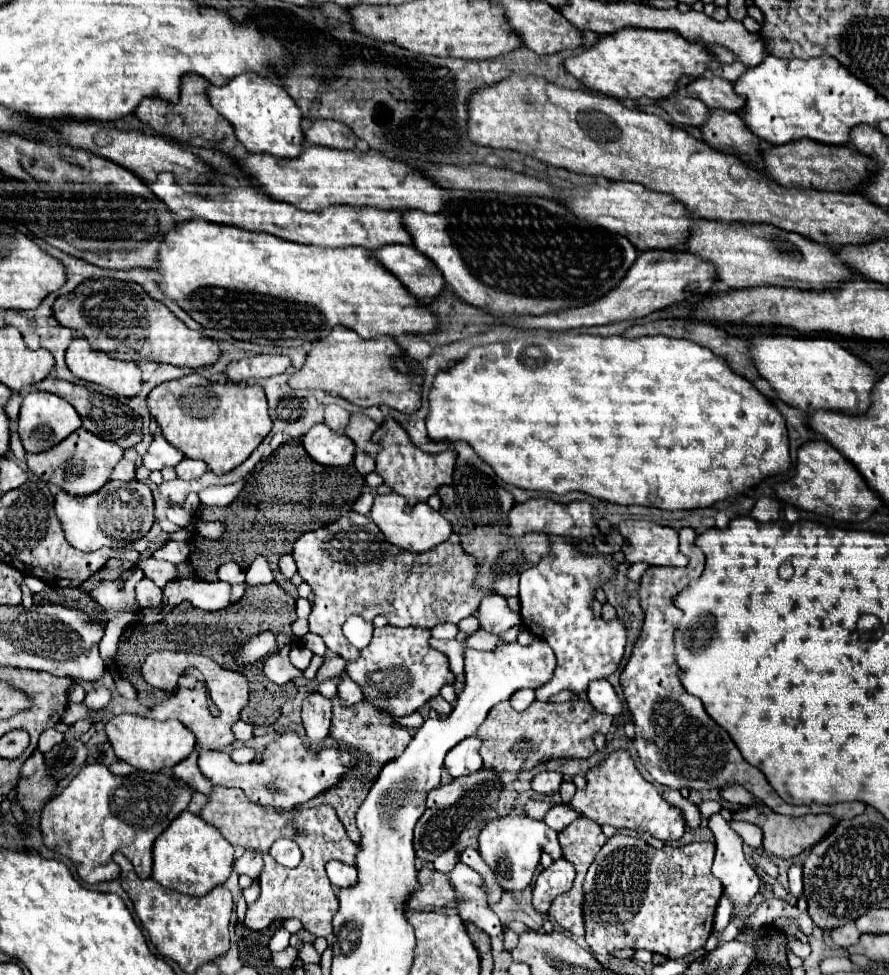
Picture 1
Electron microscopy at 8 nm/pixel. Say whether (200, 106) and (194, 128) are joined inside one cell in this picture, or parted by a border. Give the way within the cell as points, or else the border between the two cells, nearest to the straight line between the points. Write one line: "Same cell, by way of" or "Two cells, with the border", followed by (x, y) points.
Same cell, by way of (202, 118)

